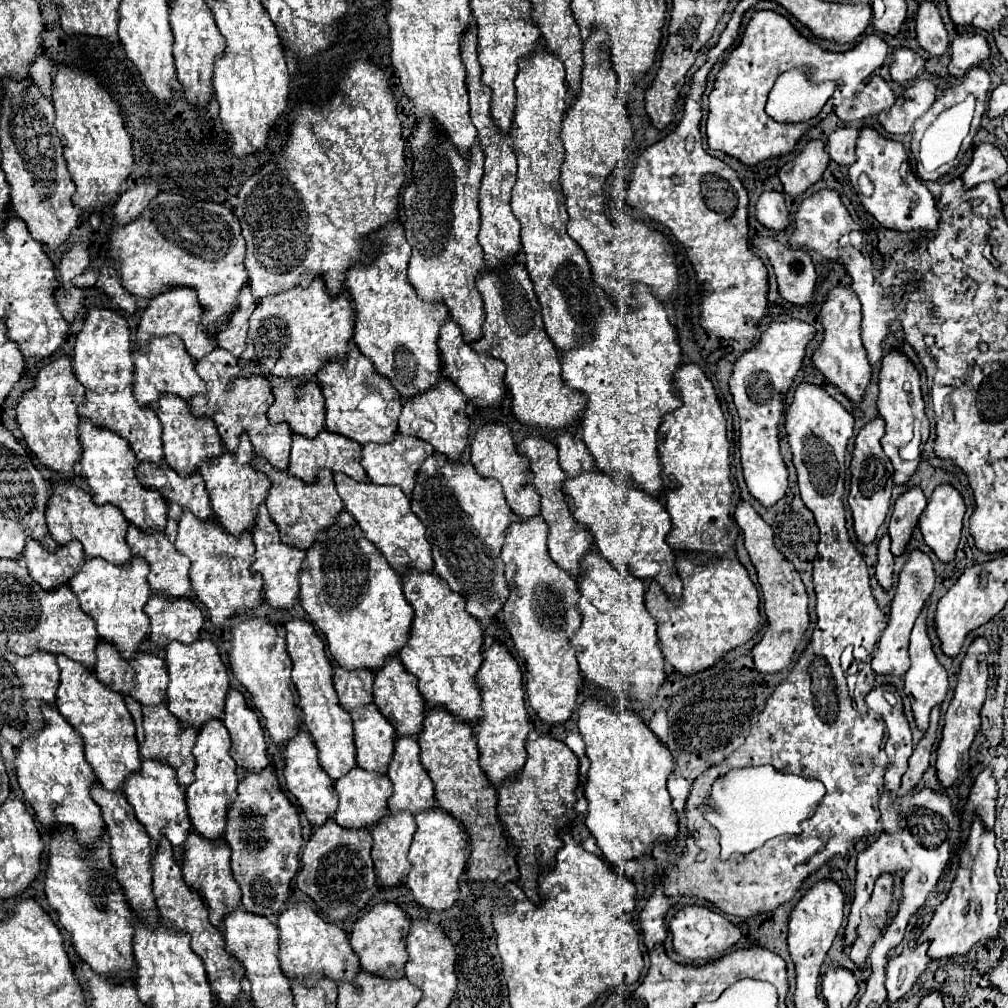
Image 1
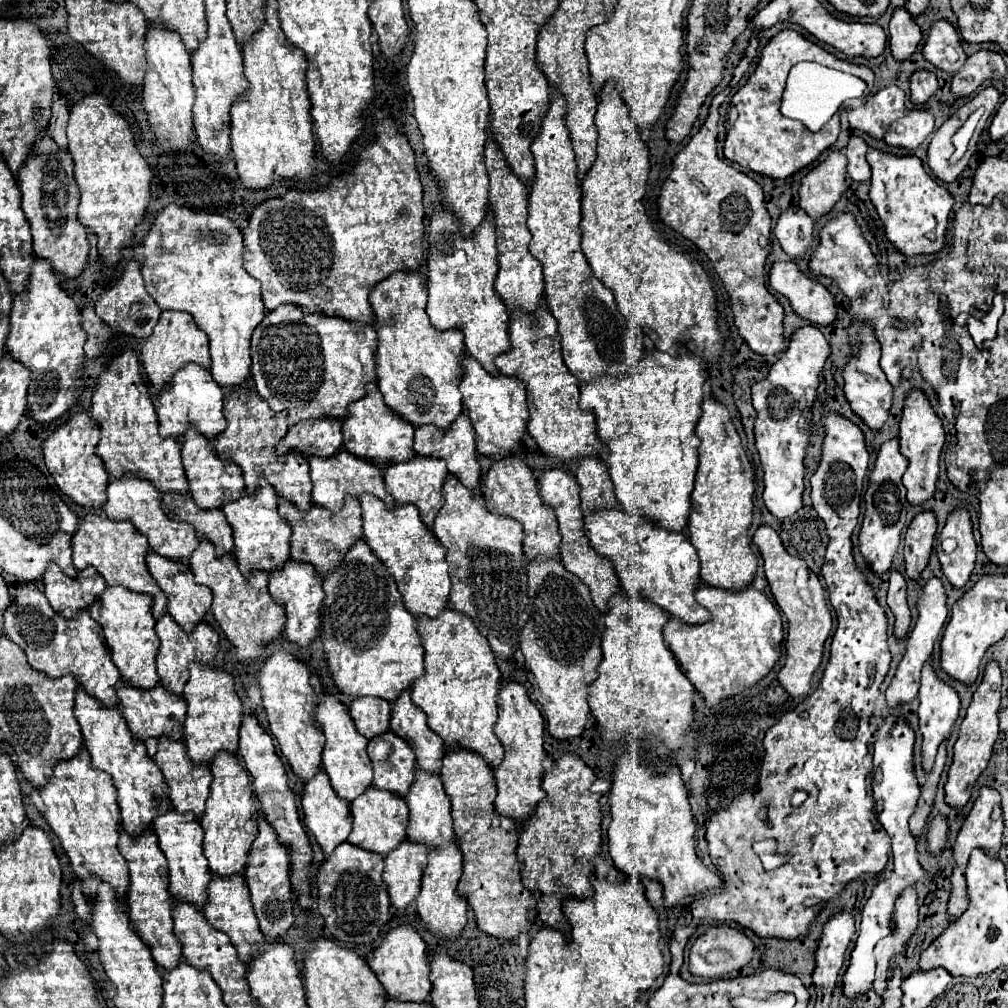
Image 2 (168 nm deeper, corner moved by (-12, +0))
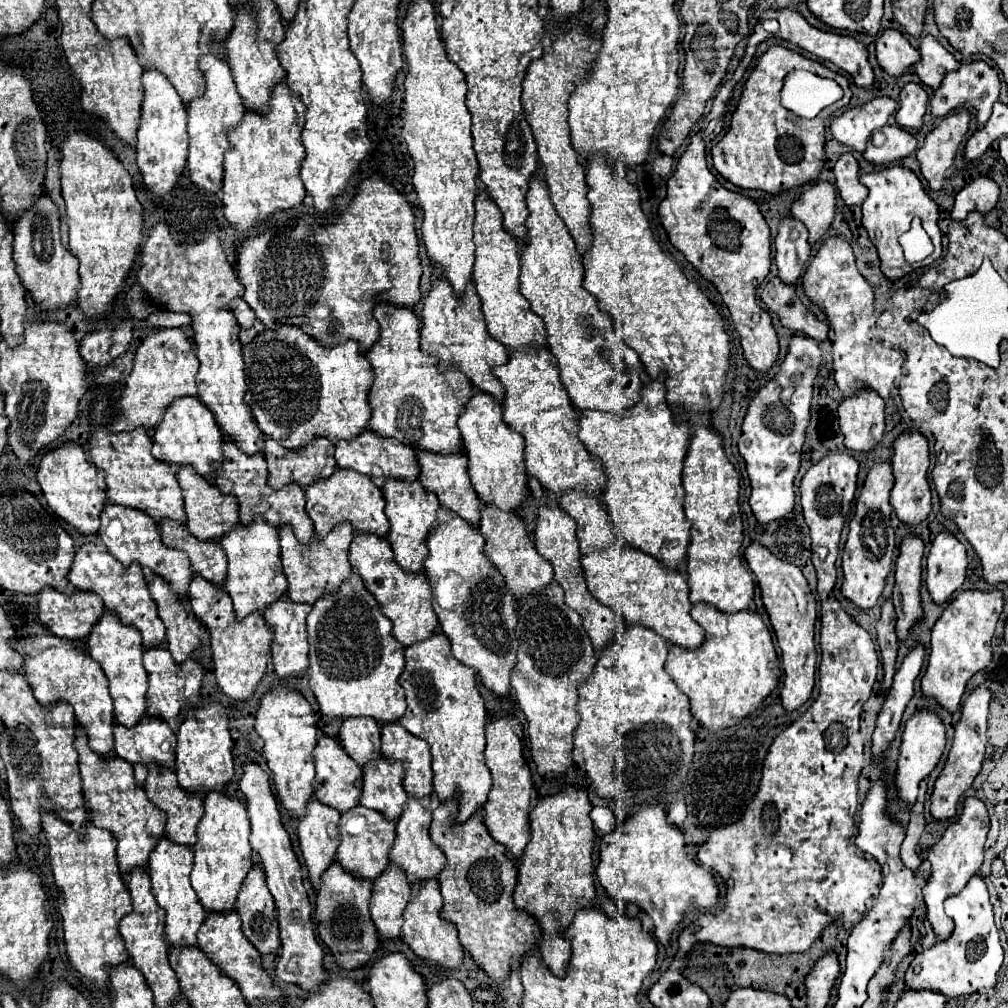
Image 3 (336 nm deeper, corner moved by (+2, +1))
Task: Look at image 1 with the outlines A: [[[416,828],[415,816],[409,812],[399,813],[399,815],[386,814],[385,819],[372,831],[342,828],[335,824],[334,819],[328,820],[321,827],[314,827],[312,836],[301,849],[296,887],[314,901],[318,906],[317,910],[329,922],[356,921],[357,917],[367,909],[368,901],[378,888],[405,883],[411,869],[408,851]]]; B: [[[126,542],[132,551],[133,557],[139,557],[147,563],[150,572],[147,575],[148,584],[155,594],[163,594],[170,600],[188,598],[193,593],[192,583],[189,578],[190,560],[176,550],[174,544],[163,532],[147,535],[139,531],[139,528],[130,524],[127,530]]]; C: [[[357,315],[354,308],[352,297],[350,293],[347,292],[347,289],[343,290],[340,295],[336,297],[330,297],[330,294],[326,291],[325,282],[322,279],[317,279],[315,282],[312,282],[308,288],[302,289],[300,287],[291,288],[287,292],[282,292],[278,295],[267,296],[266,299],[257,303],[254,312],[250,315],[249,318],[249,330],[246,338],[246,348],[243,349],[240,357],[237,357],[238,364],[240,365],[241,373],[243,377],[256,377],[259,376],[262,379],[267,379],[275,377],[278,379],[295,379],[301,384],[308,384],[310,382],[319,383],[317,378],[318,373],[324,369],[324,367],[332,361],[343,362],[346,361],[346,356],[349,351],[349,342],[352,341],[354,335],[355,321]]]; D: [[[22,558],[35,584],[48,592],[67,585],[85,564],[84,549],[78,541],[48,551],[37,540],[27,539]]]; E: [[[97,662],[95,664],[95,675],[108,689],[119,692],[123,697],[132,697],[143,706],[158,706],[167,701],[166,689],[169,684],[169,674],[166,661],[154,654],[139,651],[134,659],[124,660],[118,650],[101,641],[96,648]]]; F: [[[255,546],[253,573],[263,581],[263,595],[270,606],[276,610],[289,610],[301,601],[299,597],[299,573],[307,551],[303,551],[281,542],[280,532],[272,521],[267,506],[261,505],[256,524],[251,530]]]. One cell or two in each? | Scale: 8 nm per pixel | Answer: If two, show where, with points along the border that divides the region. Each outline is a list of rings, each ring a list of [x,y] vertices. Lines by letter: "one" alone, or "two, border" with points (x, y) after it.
A: two, border (371, 831), (372, 845), (370, 856), (376, 880), (380, 886)
B: one
C: one
D: one
E: one
F: one

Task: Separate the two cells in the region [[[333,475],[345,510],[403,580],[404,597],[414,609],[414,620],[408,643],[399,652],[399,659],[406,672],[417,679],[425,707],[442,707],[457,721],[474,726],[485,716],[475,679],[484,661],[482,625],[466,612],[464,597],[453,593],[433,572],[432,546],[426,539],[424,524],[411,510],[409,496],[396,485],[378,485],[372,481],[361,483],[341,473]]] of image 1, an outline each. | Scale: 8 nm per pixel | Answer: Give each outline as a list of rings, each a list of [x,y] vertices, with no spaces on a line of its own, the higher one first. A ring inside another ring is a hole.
[[[333,473],[336,491],[344,501],[345,510],[354,517],[364,537],[378,548],[390,567],[400,576],[409,570],[433,572],[432,546],[426,539],[425,526],[411,510],[411,499],[396,485],[356,482],[349,476]]]
[[[409,570],[401,576],[403,580],[404,597],[414,609],[414,620],[409,634],[408,643],[399,652],[406,672],[417,679],[418,690],[424,699],[426,708],[442,707],[452,714],[457,721],[474,726],[484,718],[481,710],[481,694],[476,684],[476,674],[484,661],[483,627],[465,610],[465,600],[460,594],[453,593],[448,584],[435,572],[418,572]]]

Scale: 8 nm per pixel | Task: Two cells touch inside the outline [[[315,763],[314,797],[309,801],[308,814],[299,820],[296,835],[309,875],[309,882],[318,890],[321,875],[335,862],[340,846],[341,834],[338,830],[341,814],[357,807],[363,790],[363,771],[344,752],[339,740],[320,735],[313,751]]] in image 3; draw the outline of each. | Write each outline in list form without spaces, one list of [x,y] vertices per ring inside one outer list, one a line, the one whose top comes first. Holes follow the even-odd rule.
[[[326,734],[320,735],[313,751],[313,759],[315,763],[314,798],[341,814],[357,807],[363,790],[363,771],[344,752],[339,740],[331,739]]]
[[[313,797],[307,806],[308,814],[299,820],[296,835],[309,875],[309,882],[318,890],[321,875],[335,862],[340,846],[338,830],[341,813]]]

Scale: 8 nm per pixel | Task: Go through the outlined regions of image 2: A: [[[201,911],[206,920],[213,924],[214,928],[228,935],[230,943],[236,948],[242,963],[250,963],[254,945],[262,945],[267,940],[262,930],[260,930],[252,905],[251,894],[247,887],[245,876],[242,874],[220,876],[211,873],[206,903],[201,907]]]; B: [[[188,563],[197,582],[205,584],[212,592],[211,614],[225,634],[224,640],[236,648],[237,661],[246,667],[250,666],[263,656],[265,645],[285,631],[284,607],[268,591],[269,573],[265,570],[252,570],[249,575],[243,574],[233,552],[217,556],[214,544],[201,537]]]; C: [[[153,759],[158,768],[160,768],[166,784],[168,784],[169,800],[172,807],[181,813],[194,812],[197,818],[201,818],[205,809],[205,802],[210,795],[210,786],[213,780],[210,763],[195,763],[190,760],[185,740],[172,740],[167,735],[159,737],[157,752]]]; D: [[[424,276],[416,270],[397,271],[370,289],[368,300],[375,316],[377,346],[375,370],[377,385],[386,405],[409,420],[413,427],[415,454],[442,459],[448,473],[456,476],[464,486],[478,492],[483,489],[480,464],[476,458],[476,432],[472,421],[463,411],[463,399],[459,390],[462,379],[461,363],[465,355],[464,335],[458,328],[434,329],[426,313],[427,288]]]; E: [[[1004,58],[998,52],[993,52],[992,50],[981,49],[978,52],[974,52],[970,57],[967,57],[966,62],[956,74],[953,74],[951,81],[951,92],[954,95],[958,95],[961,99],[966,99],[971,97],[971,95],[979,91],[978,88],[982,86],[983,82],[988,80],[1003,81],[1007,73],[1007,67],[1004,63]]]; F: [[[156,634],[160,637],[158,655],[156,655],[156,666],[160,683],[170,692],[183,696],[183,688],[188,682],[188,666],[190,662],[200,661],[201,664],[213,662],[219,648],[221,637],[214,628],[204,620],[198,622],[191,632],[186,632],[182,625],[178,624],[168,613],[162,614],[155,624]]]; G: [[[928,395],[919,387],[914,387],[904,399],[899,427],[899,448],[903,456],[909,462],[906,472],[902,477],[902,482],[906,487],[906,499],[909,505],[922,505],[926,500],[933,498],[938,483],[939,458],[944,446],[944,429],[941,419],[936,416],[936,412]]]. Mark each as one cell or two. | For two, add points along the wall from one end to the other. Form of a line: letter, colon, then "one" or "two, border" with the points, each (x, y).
A: one
B: one
C: one
D: two, border (462, 410), (447, 427), (424, 423), (414, 426)
E: one
F: one
G: one

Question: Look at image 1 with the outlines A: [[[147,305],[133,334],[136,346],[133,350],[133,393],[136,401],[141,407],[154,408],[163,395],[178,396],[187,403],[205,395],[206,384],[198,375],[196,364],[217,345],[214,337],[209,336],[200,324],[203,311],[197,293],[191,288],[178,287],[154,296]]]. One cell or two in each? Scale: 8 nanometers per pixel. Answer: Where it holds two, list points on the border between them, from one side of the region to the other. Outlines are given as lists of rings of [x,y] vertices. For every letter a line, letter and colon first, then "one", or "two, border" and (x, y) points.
A: two, border (136, 347), (145, 345), (154, 337), (172, 334), (196, 361)

